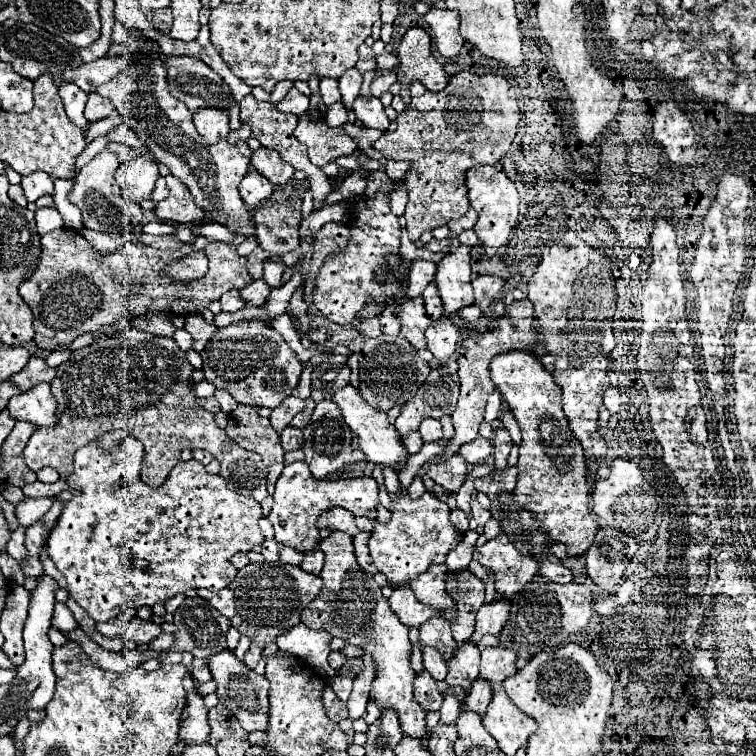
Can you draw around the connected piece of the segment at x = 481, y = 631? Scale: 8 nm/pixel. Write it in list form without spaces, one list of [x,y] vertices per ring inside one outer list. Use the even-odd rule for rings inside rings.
[[[502,596],[496,598],[490,604],[484,604],[478,610],[476,630],[474,630],[474,634],[472,634],[470,640],[474,640],[474,644],[478,644],[480,638],[486,636],[486,634],[498,636],[498,632],[502,630],[502,626],[506,624],[506,620],[510,616],[510,608],[512,608],[512,602],[508,598],[502,598]]]

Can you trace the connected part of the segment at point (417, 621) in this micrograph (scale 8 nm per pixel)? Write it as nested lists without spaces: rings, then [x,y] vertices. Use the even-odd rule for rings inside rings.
[[[410,586],[394,588],[392,596],[388,598],[388,602],[390,602],[392,612],[408,628],[420,628],[430,618],[442,618],[442,620],[452,622],[457,617],[457,610],[434,610],[434,608],[428,608],[428,606],[420,604],[414,598]]]

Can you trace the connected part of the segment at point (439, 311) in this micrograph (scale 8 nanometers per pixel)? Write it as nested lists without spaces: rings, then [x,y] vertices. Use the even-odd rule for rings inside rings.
[[[434,282],[424,290],[422,294],[424,298],[424,306],[426,306],[426,314],[430,316],[432,322],[438,322],[444,318],[444,308],[442,308],[442,300],[438,298],[438,290],[434,286]]]

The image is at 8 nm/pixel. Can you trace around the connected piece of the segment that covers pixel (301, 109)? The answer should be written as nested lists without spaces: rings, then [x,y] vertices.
[[[292,88],[288,94],[286,94],[286,98],[276,106],[280,112],[284,112],[284,114],[296,114],[296,116],[302,116],[302,114],[306,114],[306,110],[308,110],[308,96],[304,96],[304,94],[300,94],[296,88]]]

